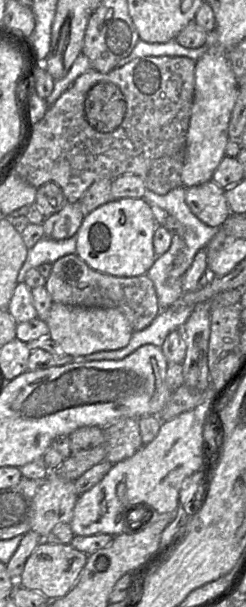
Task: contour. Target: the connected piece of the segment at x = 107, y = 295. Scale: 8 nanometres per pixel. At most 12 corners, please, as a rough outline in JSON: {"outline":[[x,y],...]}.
{"outline":[[76,253],[53,263],[53,302],[118,309],[134,332],[160,312],[146,274],[117,277]]}

